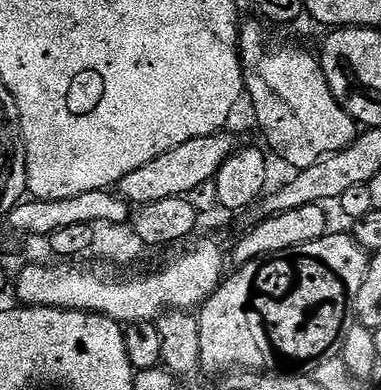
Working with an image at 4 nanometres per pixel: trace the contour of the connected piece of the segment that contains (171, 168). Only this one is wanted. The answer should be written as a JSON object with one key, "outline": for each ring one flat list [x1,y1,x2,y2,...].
{"outline":[[228,132,200,136,198,140,186,140,186,144,178,144,178,148,170,148,170,152,162,152,162,156,150,160,150,164,142,164,142,168,134,168,130,176,122,176,118,184,118,193,125,202,136,208,149,206,158,200,192,196,199,186,204,186,207,182,209,185,215,179,218,168,222,168,222,164,226,164,226,160,230,155,235,154,237,149,238,143,228,135]]}

